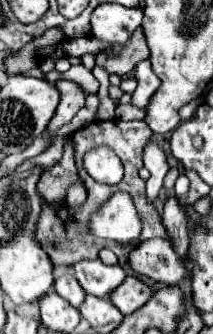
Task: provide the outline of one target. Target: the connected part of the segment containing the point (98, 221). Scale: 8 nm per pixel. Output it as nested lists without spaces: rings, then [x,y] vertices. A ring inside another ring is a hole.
[[[115,192],[103,206],[99,206],[89,216],[87,232],[97,238],[117,240],[121,244],[129,244],[131,240],[139,238],[141,220],[137,216],[131,196],[125,192]],[[121,224],[123,224],[123,238],[121,238]]]

